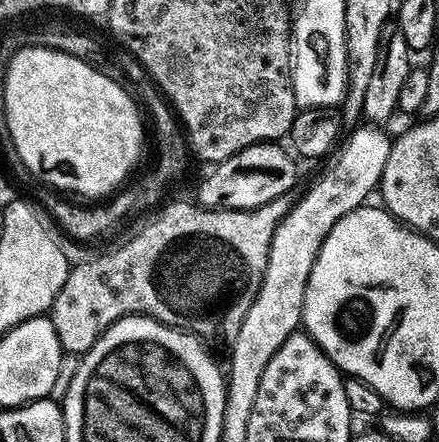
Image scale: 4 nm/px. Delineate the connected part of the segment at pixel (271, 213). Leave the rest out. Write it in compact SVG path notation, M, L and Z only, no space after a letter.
M289 195L278 198L277 201L270 202L260 209L238 210L237 212L212 211L202 208L196 202L191 204L171 204L165 203L151 217L152 220L133 240L125 242L121 248L116 248L113 252L108 252L105 256L100 256L97 260L88 260L85 264L80 264L69 271L66 278L66 286L62 286L62 290L58 294L58 298L54 302L50 313L50 319L54 322L54 330L58 330L58 338L62 342L65 353L69 357L83 358L87 356L92 347L100 341L100 337L104 335L108 329L113 328L120 320L125 320L128 316L148 316L152 320L156 320L160 324L165 324L171 328L178 328L181 332L190 332L194 336L200 337L205 342L213 342L212 340L225 340L231 342L238 338L238 330L242 330L242 322L246 322L246 314L250 314L250 306L254 306L254 302L260 293L260 287L264 281L266 274L266 266L270 262L270 246L274 242L274 234L278 230L278 226L288 217L292 209L293 201Z

